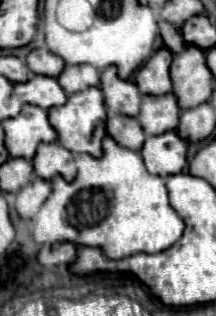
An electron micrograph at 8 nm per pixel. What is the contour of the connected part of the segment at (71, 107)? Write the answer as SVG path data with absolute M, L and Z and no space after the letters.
M88 88L86 92L76 92L68 98L62 108L50 112L50 124L58 128L58 140L64 148L72 152L88 152L92 156L102 156L102 138L106 136L106 106L100 88Z

